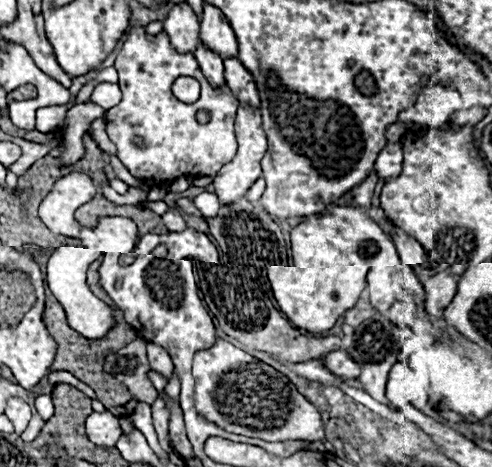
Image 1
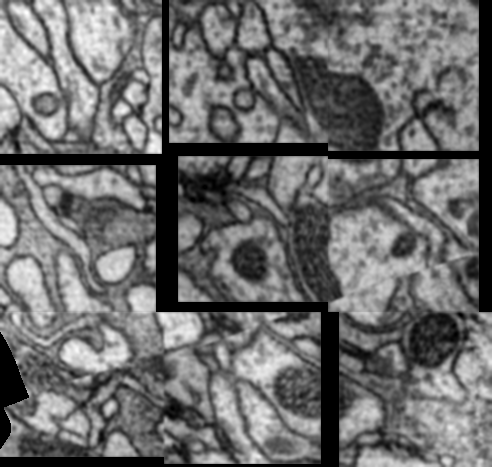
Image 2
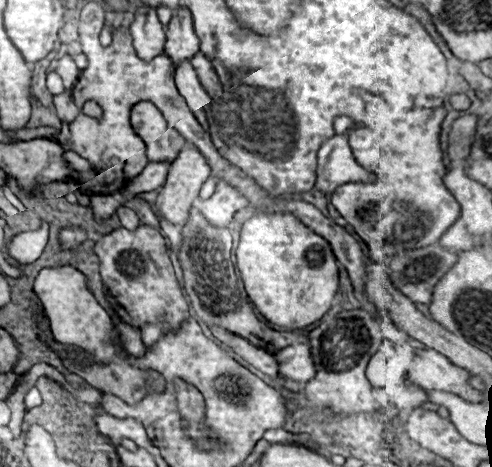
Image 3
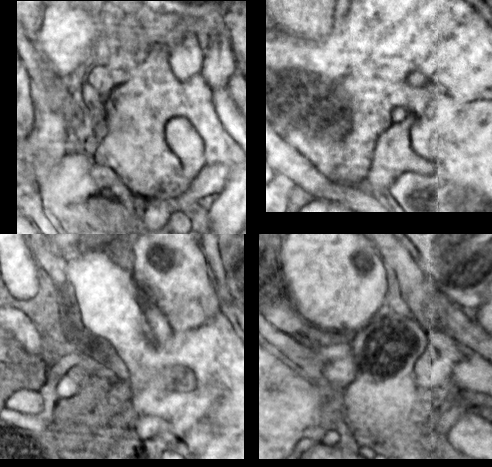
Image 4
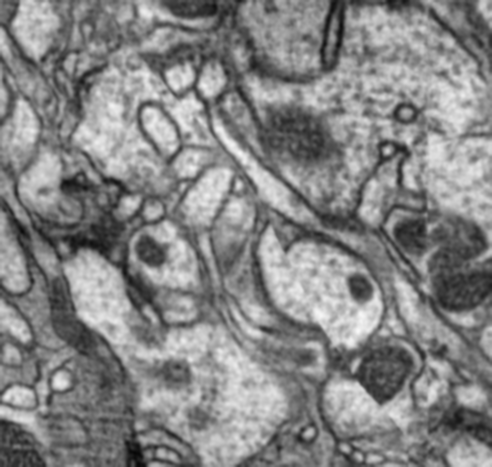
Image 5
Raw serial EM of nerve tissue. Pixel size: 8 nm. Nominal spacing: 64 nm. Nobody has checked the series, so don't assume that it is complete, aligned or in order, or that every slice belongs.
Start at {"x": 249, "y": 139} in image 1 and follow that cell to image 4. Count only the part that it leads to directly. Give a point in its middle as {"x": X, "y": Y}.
{"x": 227, "y": 219}

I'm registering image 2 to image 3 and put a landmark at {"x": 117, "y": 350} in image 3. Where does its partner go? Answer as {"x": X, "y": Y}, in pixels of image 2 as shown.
{"x": 185, "y": 359}

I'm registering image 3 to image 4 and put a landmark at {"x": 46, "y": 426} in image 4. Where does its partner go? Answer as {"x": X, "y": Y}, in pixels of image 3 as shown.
{"x": 17, "y": 435}

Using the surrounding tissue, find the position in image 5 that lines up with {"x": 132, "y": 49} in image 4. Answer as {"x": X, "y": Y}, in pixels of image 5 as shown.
{"x": 105, "y": 35}

